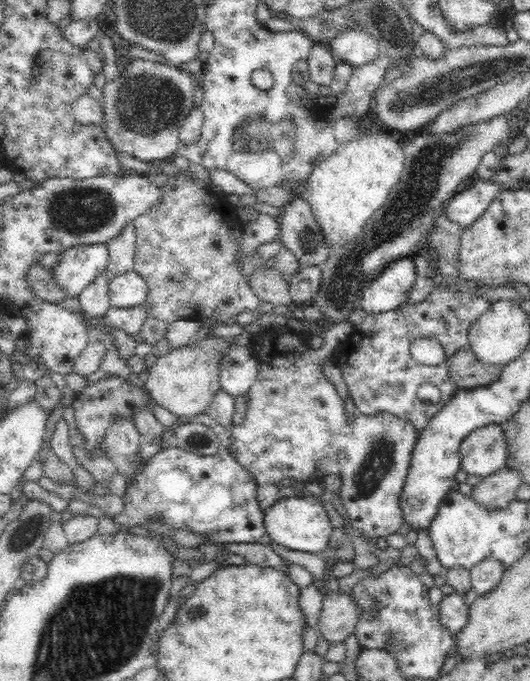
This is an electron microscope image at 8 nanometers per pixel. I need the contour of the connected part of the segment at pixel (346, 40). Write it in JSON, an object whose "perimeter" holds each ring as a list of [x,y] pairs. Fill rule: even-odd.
{"perimeter":[[[346,27],[333,39],[329,42],[333,56],[353,68],[374,62],[380,54],[377,40],[366,29]]]}

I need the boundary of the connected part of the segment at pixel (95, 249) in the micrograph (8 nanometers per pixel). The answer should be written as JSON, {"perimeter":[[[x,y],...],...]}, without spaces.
{"perimeter":[[[107,244],[73,246],[58,256],[58,267],[49,272],[67,298],[78,298],[88,284],[108,269]]]}

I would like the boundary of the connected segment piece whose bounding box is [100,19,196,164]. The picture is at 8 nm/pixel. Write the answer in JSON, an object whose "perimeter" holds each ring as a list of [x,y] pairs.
{"perimeter":[[[114,21],[105,33],[116,50],[117,70],[120,74],[103,88],[104,121],[100,128],[116,152],[123,152],[147,163],[170,159],[181,145],[179,128],[194,107],[196,76],[172,65],[151,60],[132,59],[128,50],[131,43],[116,32]]]}

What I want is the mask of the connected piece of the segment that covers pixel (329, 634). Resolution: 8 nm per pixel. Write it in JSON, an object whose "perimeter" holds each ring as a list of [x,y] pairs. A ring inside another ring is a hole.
{"perimeter":[[[326,593],[318,614],[316,630],[319,630],[332,645],[343,642],[347,636],[354,633],[354,628],[358,624],[358,612],[352,593]]]}

